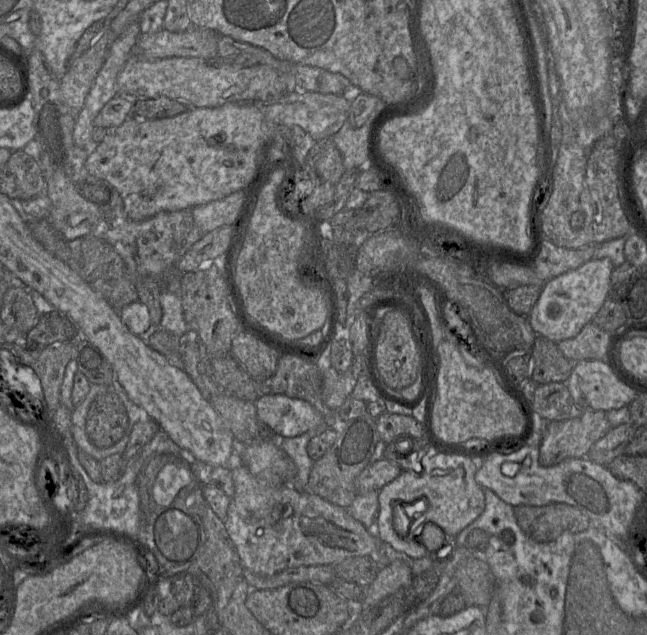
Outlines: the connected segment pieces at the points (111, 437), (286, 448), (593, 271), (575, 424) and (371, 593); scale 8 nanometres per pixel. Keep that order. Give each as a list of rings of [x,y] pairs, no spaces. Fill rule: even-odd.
[[[115,391],[98,395],[86,417],[86,434],[98,448],[109,448],[125,434],[128,426],[126,409]]]
[[[325,421],[317,429],[296,437],[284,437],[279,440],[280,448],[292,459],[297,470],[297,479],[302,486],[307,486],[314,461],[307,453],[307,445],[311,438],[327,430],[329,423]]]
[[[609,258],[591,259],[576,269],[546,281],[538,301],[530,314],[525,316],[536,335],[556,343],[578,335],[586,324],[592,322],[610,297],[610,280],[614,268]]]
[[[584,409],[579,417],[551,421],[541,437],[539,463],[549,467],[568,458],[584,458],[610,428],[602,410]]]
[[[391,560],[382,566],[372,583],[363,588],[359,605],[368,607],[398,588],[408,585],[413,577],[407,561]]]

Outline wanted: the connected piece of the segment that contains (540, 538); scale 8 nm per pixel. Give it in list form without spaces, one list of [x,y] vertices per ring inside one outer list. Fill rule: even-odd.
[[[568,504],[513,507],[521,530],[536,542],[551,542],[564,534],[575,534],[591,526],[590,519]]]

